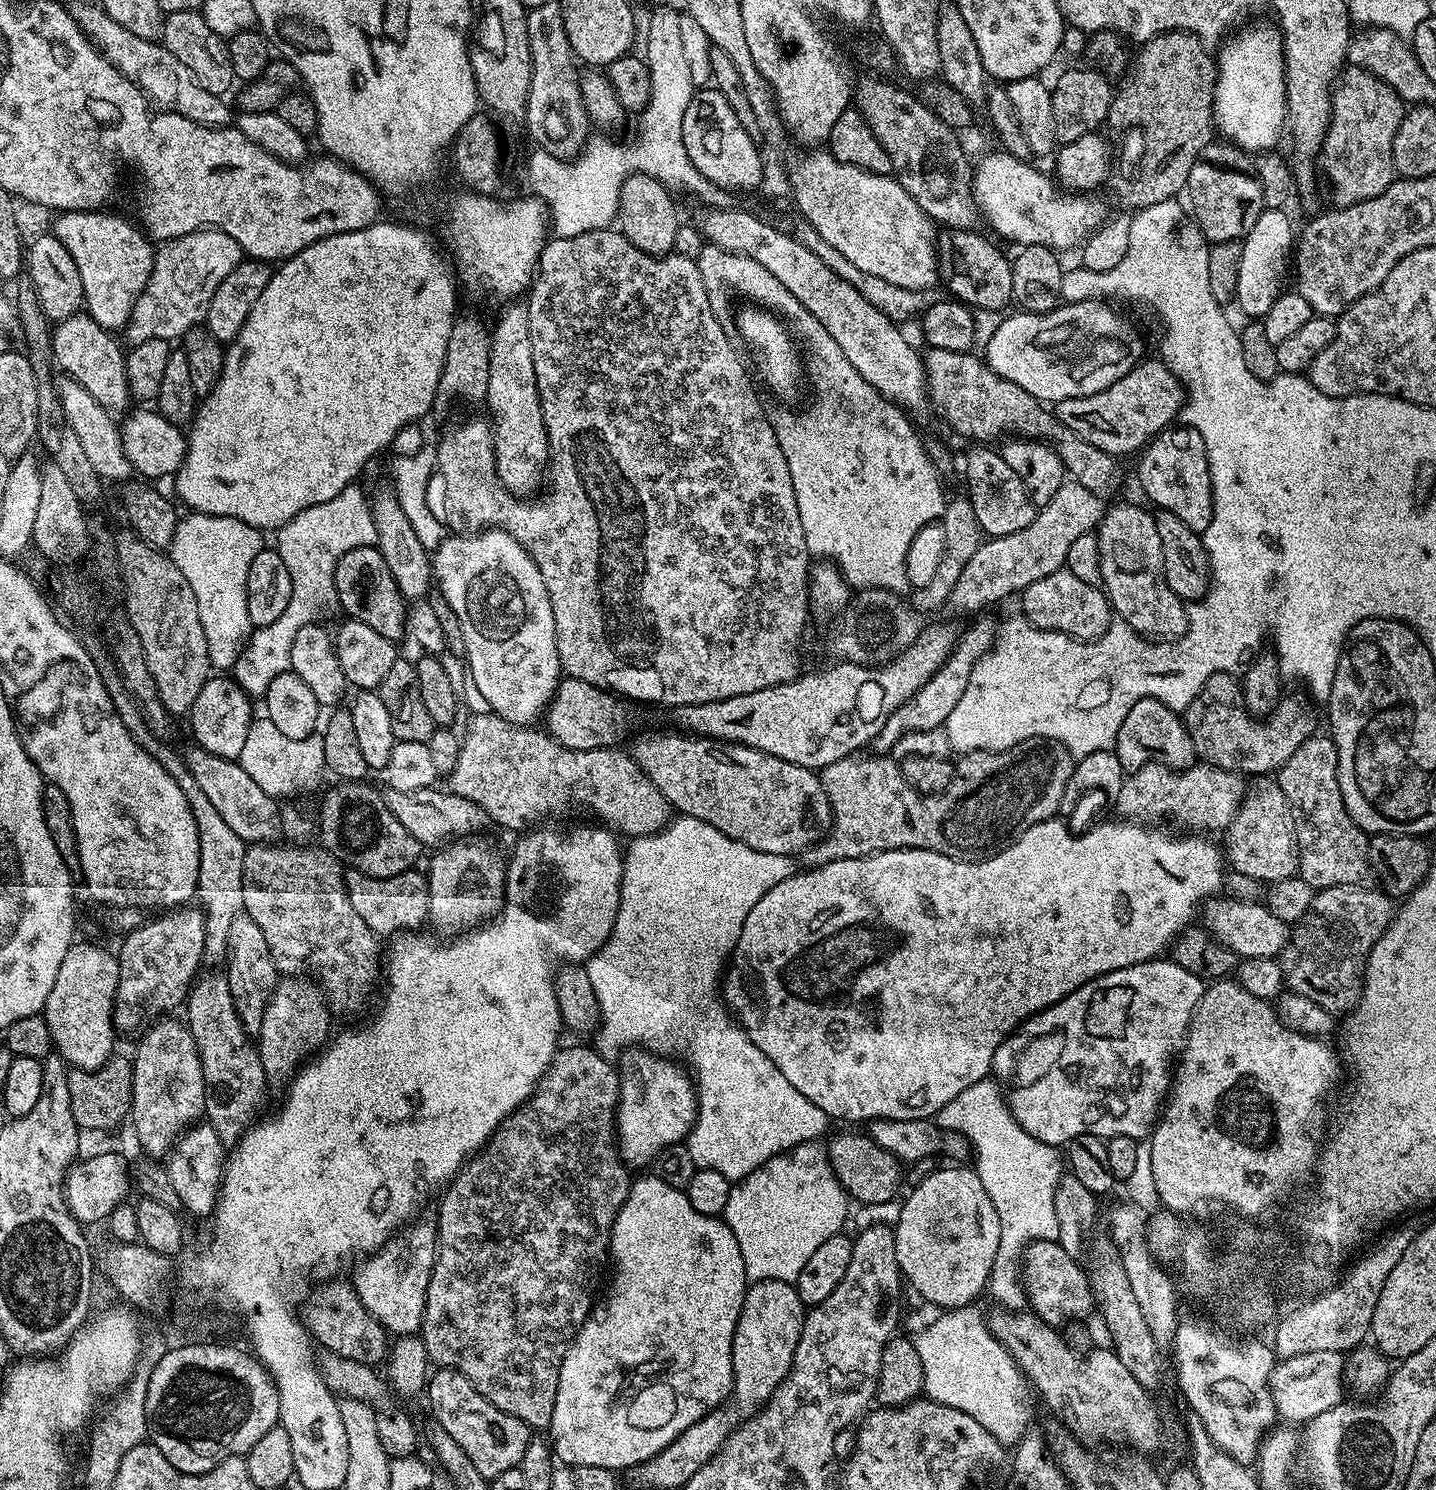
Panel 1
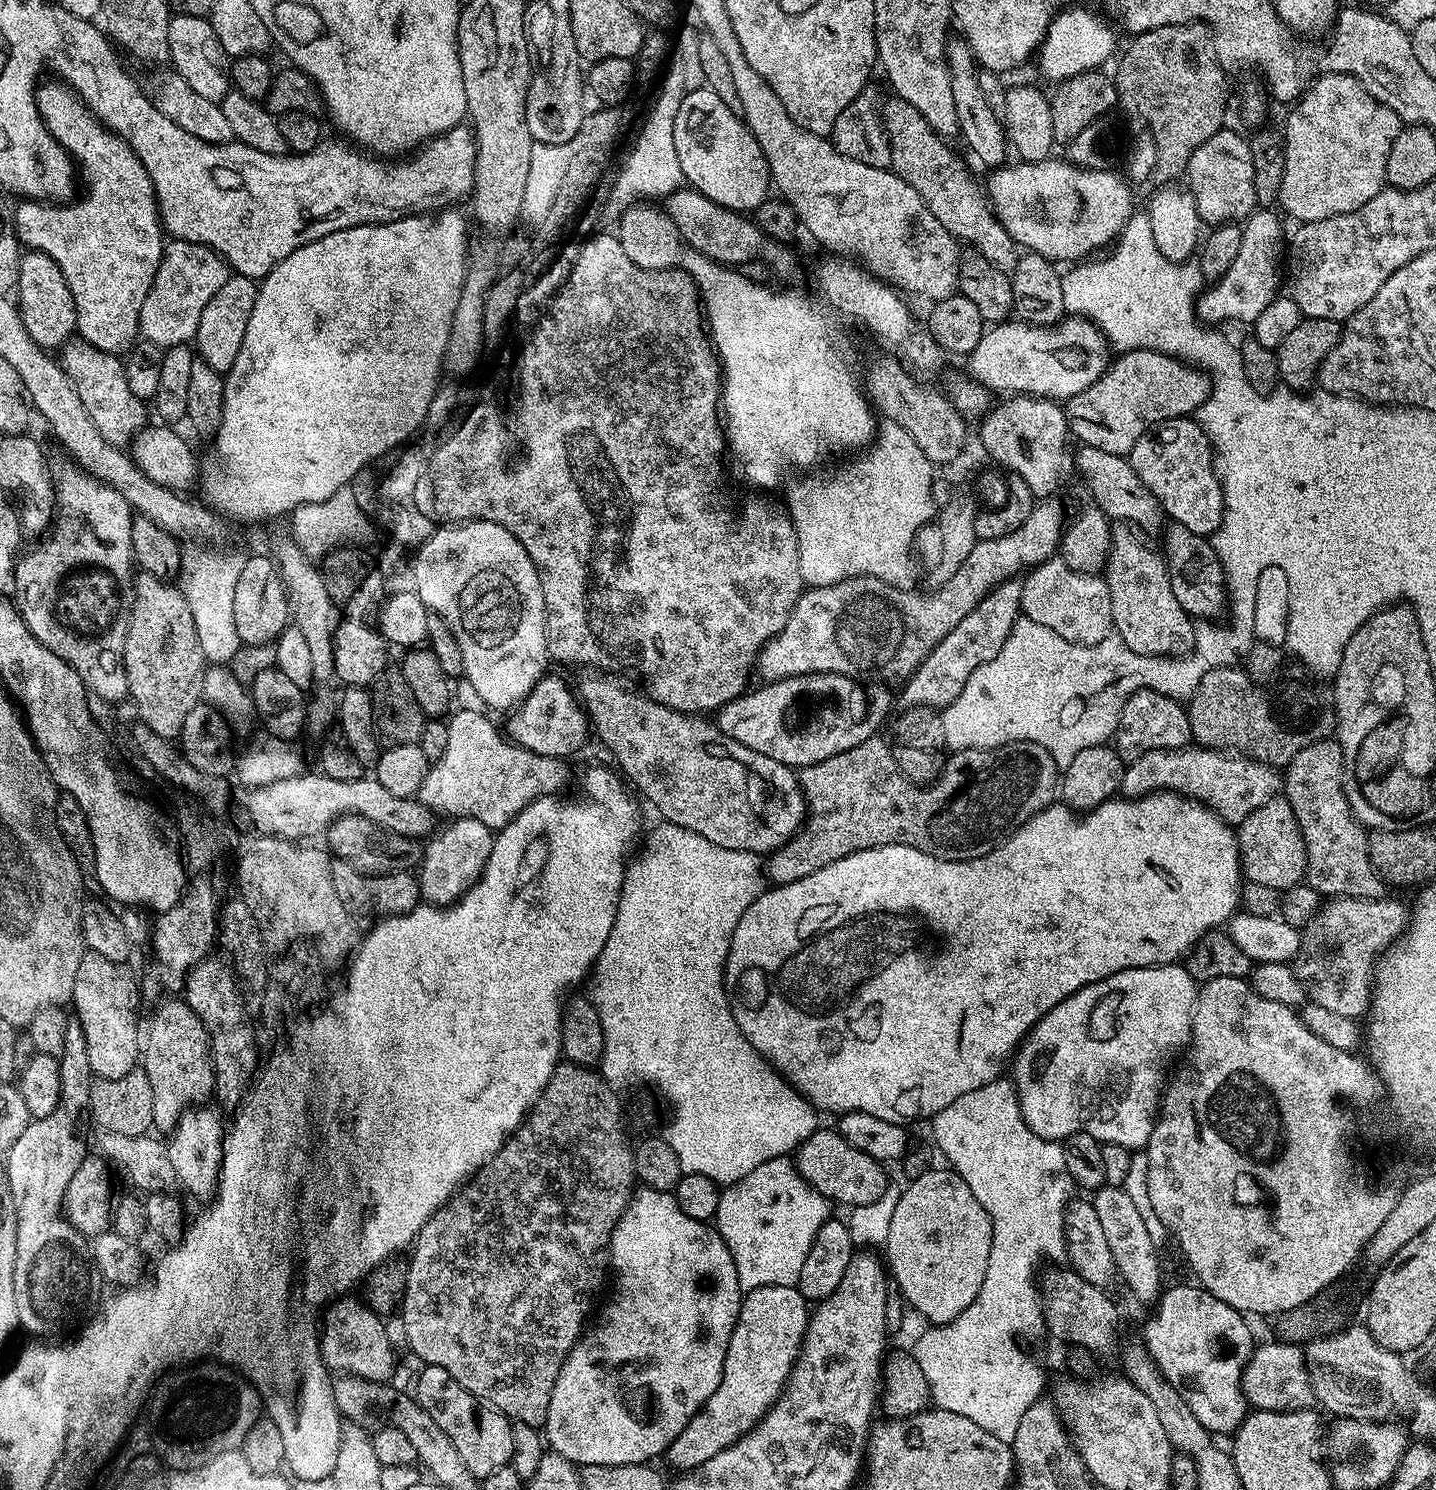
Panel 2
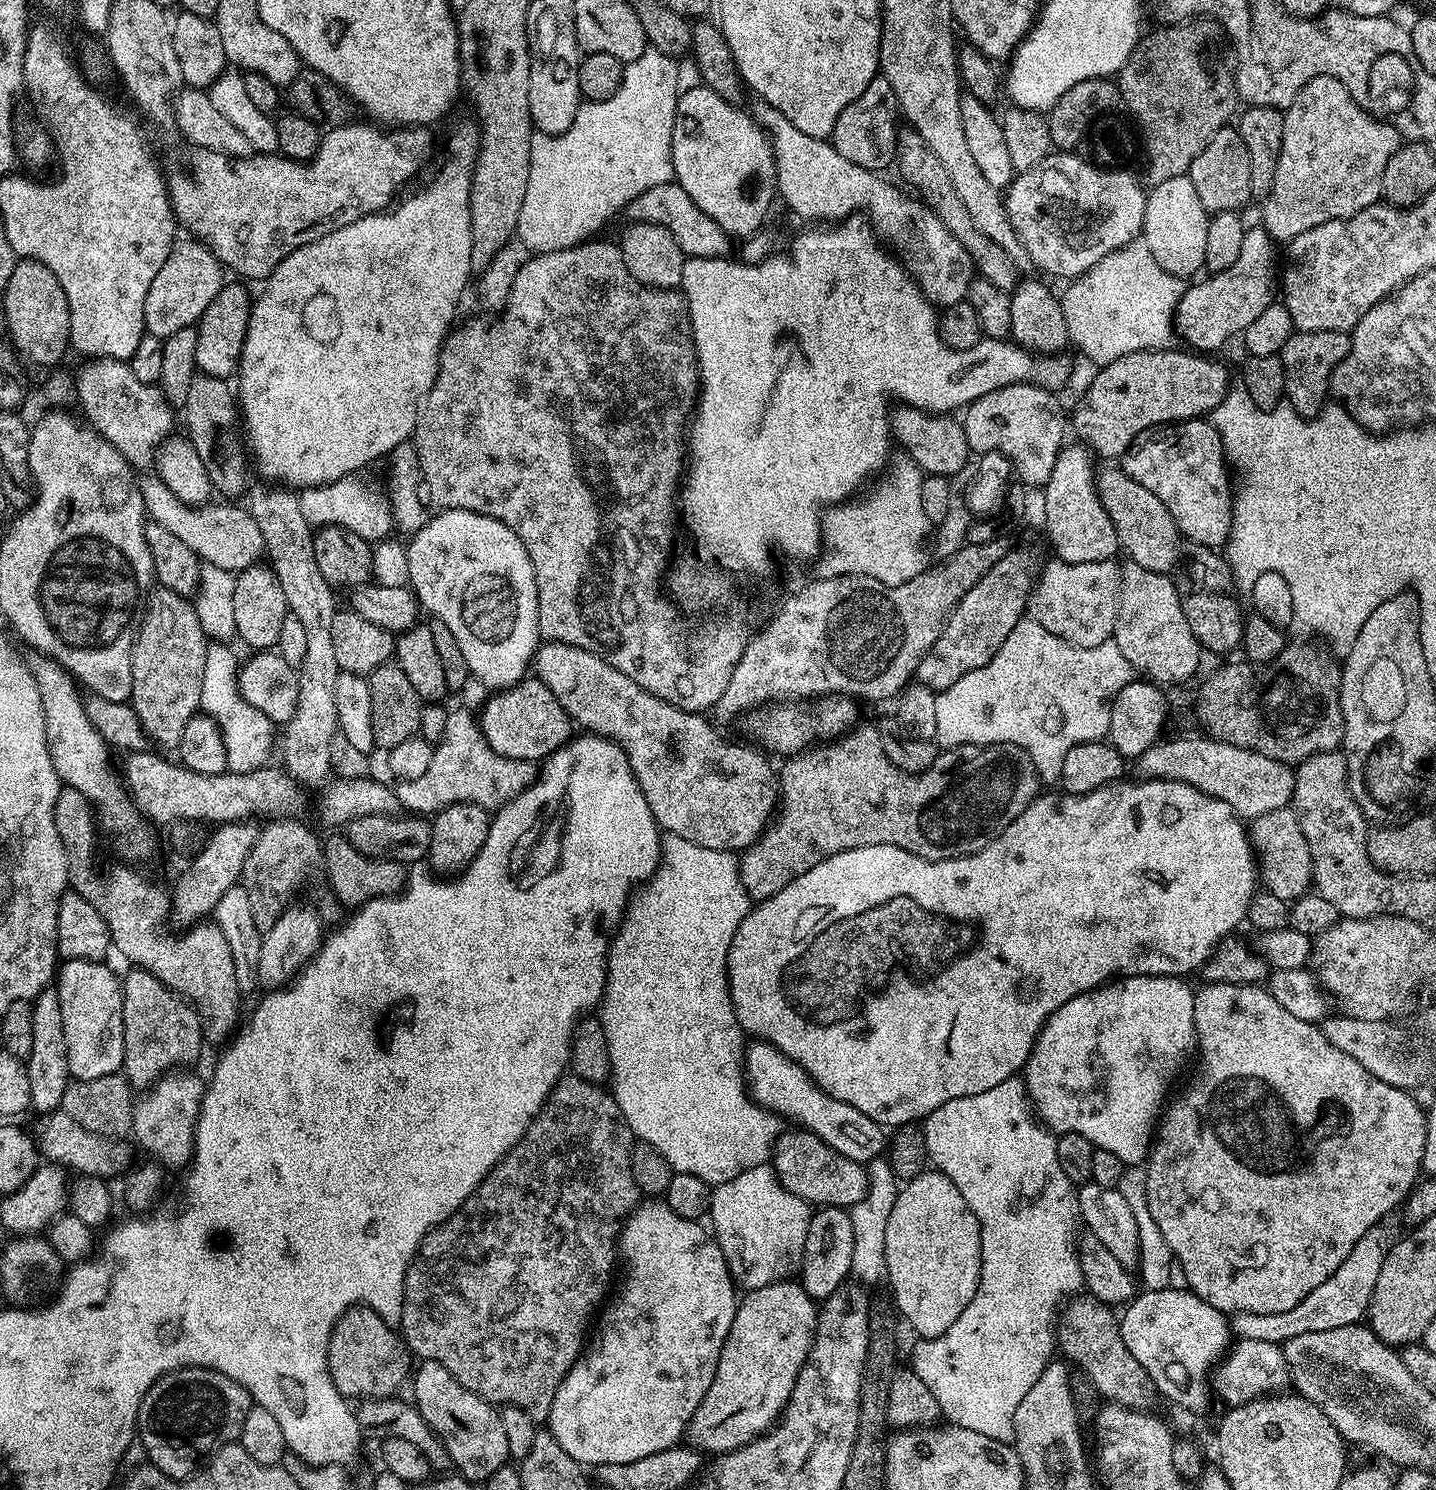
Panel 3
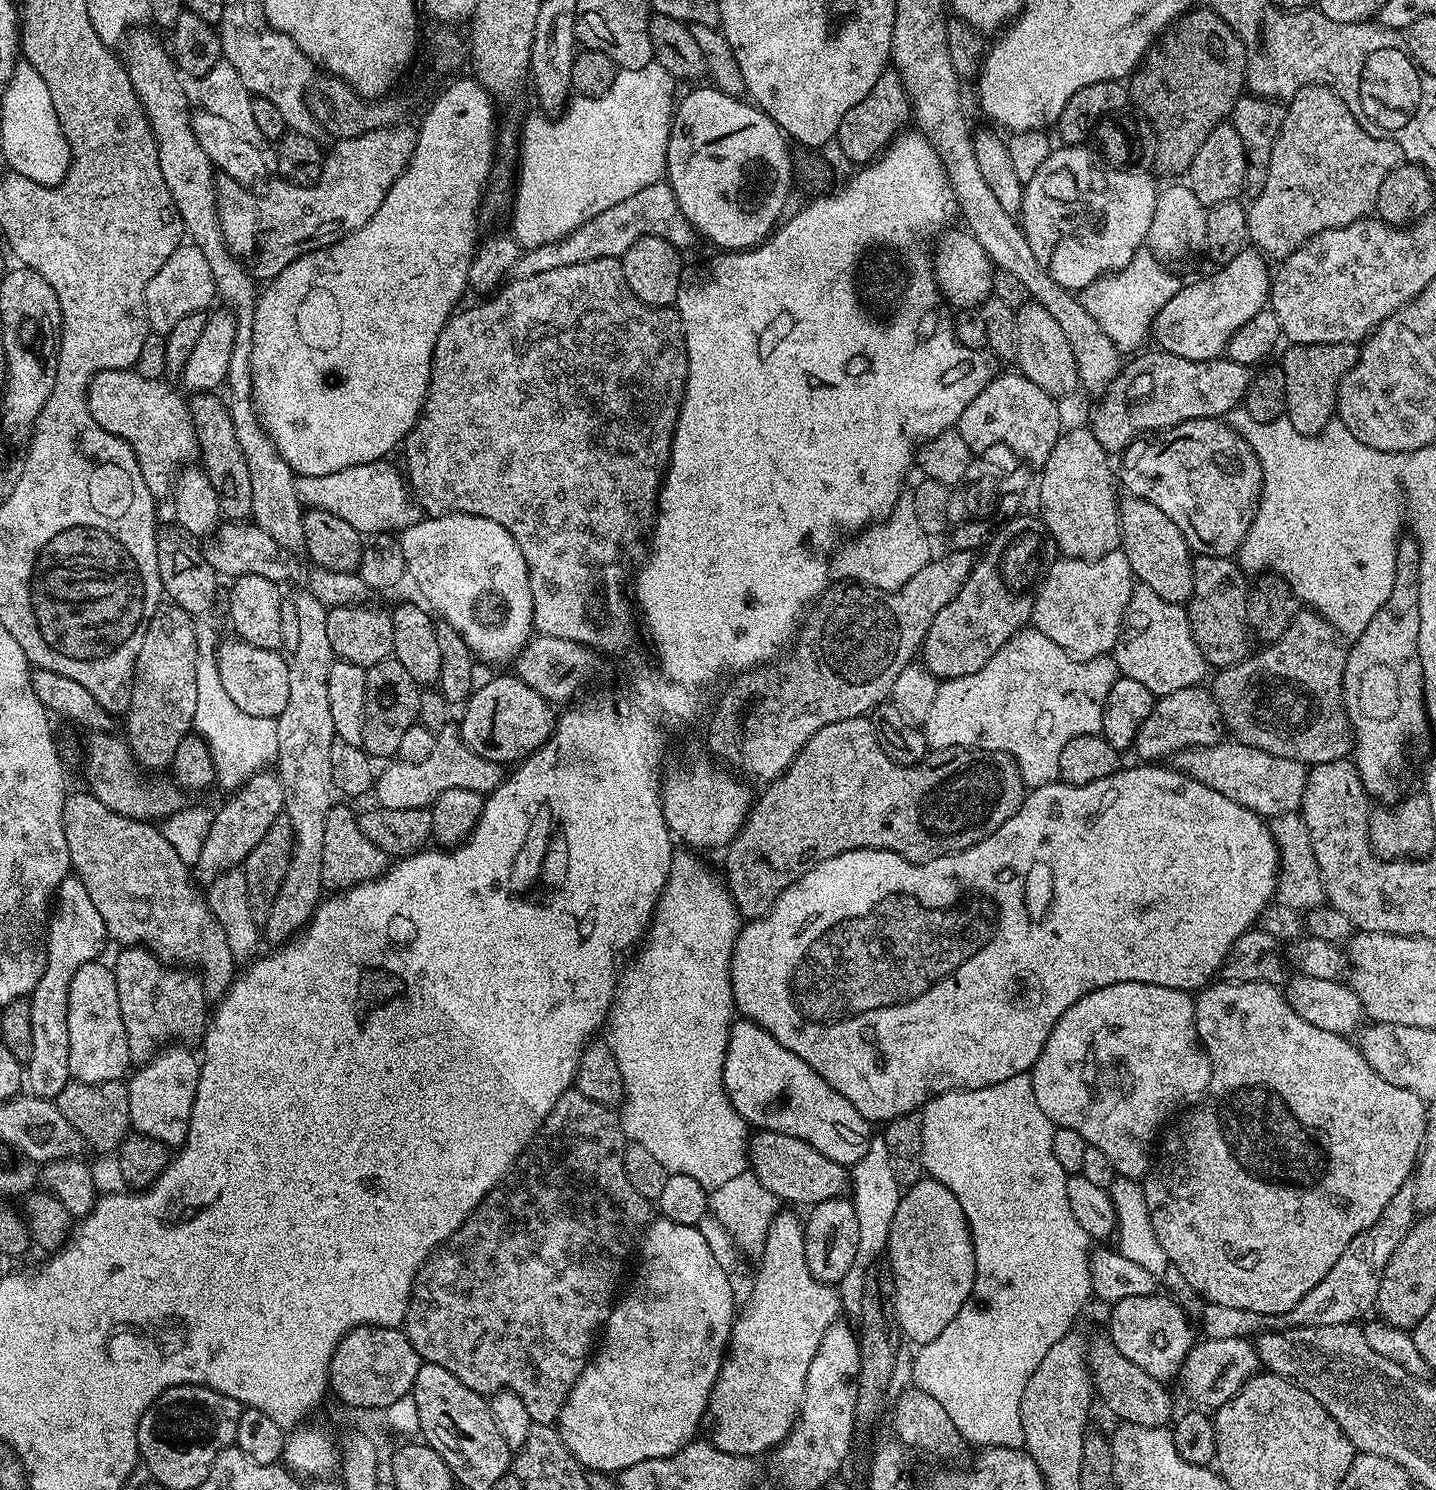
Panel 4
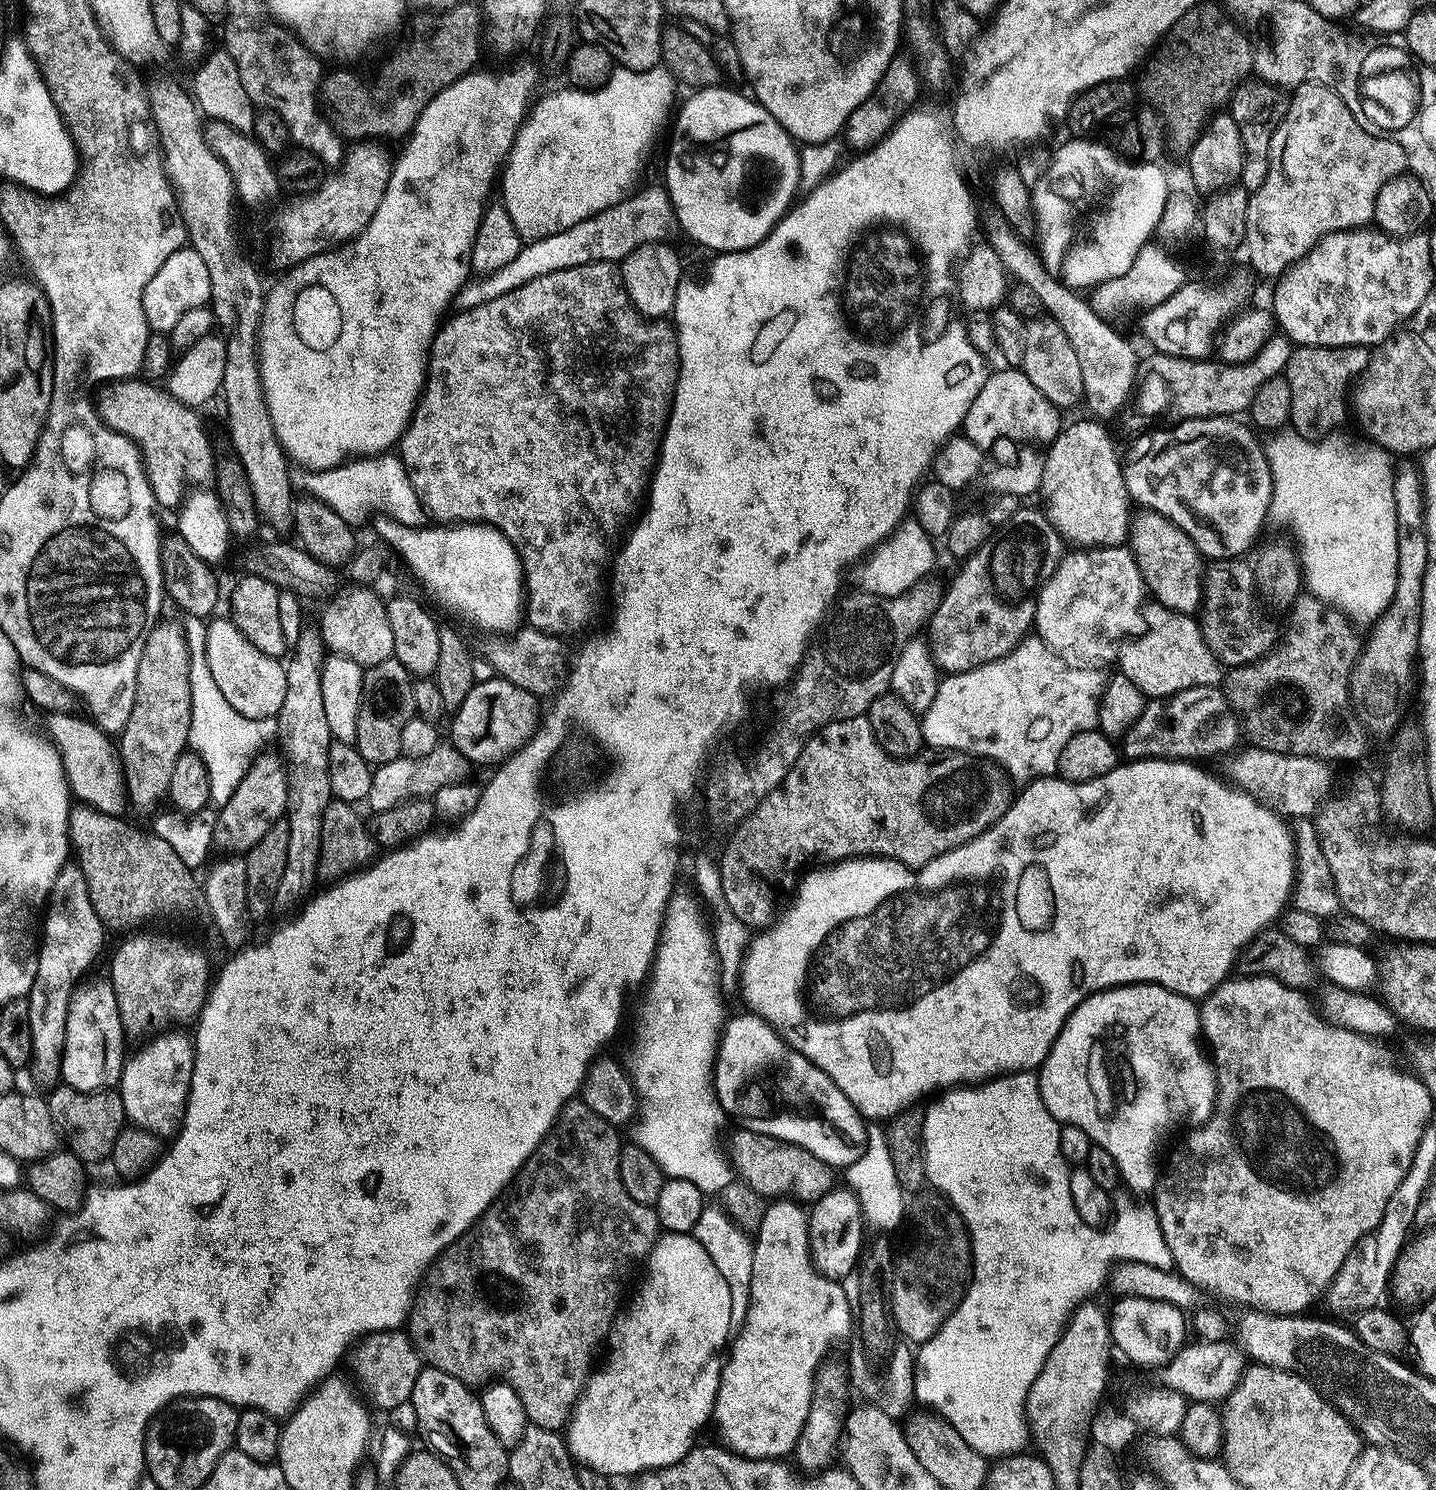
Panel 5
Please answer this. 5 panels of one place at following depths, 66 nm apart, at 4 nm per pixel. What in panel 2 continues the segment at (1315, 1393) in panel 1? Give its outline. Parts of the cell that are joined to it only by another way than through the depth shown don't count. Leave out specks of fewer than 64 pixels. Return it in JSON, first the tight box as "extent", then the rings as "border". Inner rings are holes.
{"extent":[1244,1342,1313,1412],"border":[[[1275,1342],[1253,1347],[1252,1357],[1244,1368],[1244,1397],[1253,1409],[1262,1412],[1292,1412],[1313,1403],[1312,1382],[1304,1363],[1304,1348],[1298,1344]]]}

